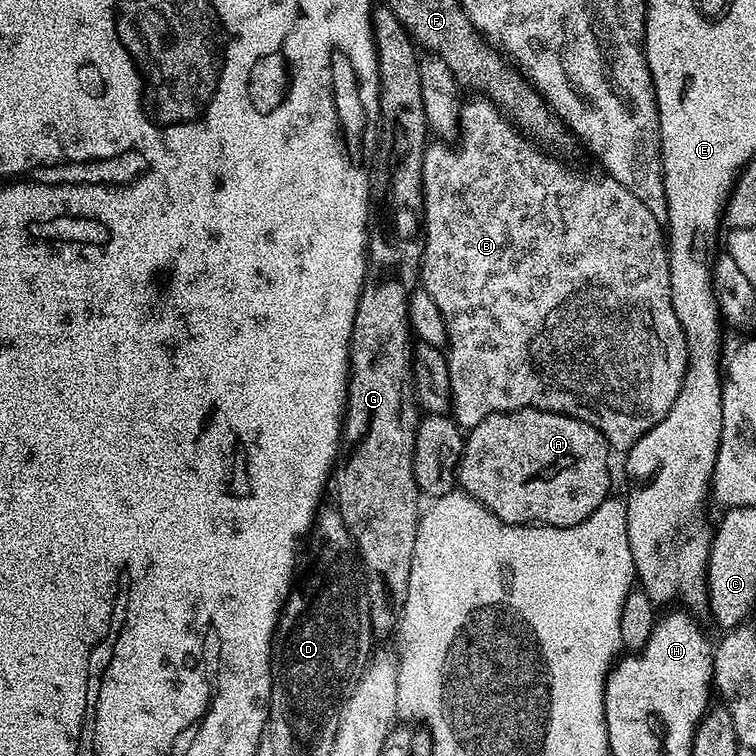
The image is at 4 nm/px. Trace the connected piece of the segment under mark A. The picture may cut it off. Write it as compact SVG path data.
M519 408L513 412L495 412L486 418L482 418L482 422L478 422L478 426L474 426L467 433L464 442L464 453L460 459L458 484L468 495L473 496L475 500L486 505L503 524L527 524L529 526L565 528L590 518L590 514L594 514L594 510L598 510L598 506L602 506L602 502L609 499L610 492L608 492L608 487L612 484L612 476L608 473L608 455L610 455L610 449L607 438L594 426L590 426L573 416L567 416L561 412L542 410L541 408Z

